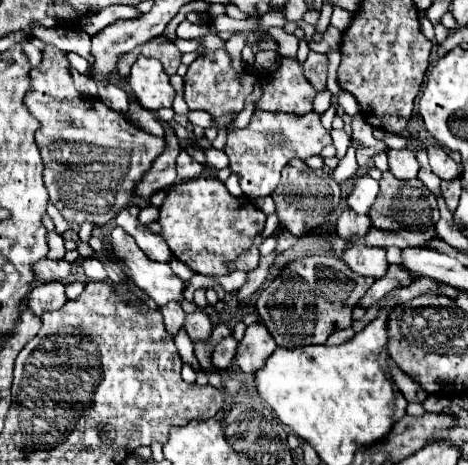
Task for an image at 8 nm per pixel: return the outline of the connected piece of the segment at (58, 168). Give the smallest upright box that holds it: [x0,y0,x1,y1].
[25,45,165,225]

